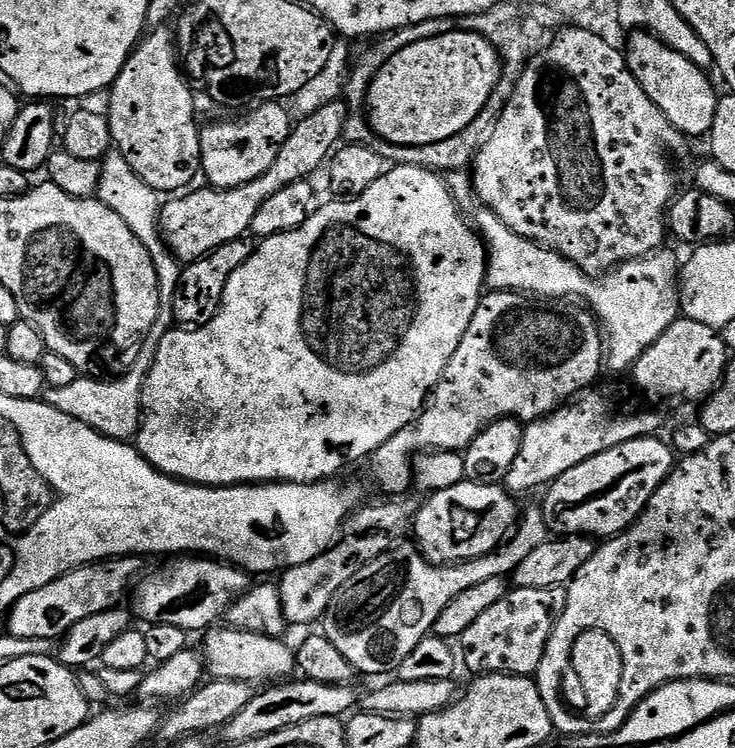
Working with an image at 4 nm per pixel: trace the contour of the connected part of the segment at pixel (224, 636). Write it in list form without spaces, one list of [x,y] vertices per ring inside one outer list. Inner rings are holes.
[[[216,626],[203,637],[202,655],[206,668],[218,680],[268,680],[264,682],[284,682],[297,671],[296,653],[287,648],[283,639],[263,636],[257,632],[247,632],[231,626]],[[291,672],[293,672],[291,674]],[[289,675],[289,676],[288,676]]]

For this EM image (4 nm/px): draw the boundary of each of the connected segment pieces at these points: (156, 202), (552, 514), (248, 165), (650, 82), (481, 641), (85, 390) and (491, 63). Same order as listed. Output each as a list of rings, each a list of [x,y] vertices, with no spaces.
[[[119,154],[104,156],[99,173],[98,199],[100,203],[105,204],[110,210],[114,210],[114,214],[118,214],[118,218],[122,218],[122,222],[126,222],[126,226],[130,226],[130,230],[138,238],[138,242],[142,242],[142,246],[146,246],[157,272],[161,274],[179,273],[182,265],[166,247],[164,237],[160,235],[161,193],[146,186],[146,182],[142,182],[142,178],[138,178],[138,174],[134,174],[134,170],[130,170],[130,162],[126,162],[126,158],[122,158]]]
[[[643,436],[630,442],[622,442],[610,450],[602,450],[602,454],[594,454],[586,458],[586,462],[566,470],[566,474],[562,474],[555,482],[547,485],[543,493],[545,496],[542,511],[549,533],[553,537],[611,538],[619,536],[644,513],[644,507],[650,502],[650,498],[654,498],[654,494],[664,484],[664,479],[670,475],[677,463],[678,456],[671,443],[664,441],[663,444],[656,436]]]
[[[272,102],[276,104],[260,104],[253,112],[248,112],[245,116],[240,116],[237,120],[224,120],[221,124],[212,124],[201,127],[200,145],[202,146],[202,176],[211,187],[214,188],[237,188],[238,186],[246,186],[250,182],[254,182],[254,178],[262,178],[262,174],[266,174],[266,170],[270,170],[270,166],[274,166],[274,162],[278,159],[278,150],[282,150],[282,146],[286,142],[289,132],[294,127],[293,117],[288,117],[288,112],[283,108],[283,103]]]
[[[636,30],[627,37],[626,59],[628,68],[638,78],[642,90],[650,94],[654,106],[666,114],[666,118],[685,137],[707,137],[714,126],[718,92],[712,89],[708,81],[709,73],[699,68],[690,58],[678,54],[670,45],[664,44],[651,32]]]
[[[513,587],[486,614],[480,615],[466,634],[458,637],[463,667],[465,664],[472,674],[501,672],[507,676],[535,677],[556,619],[564,613],[567,601],[567,587],[546,590]]]
[[[141,355],[133,368],[129,368],[119,378],[76,378],[69,384],[60,384],[57,388],[49,387],[42,399],[45,404],[54,406],[62,414],[82,422],[109,436],[112,440],[131,441],[139,433],[142,419],[140,396],[144,393],[144,380],[152,365],[152,356]]]
[[[455,30],[398,50],[374,76],[366,101],[369,127],[387,143],[420,147],[454,138],[476,122],[495,94],[501,56],[478,33]]]

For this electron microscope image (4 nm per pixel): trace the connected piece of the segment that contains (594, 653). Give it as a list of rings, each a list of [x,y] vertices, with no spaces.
[[[586,634],[580,638],[574,650],[574,664],[566,666],[566,672],[560,672],[558,678],[558,702],[564,712],[574,712],[584,720],[596,720],[602,716],[602,732],[606,732],[606,714],[612,724],[612,714],[618,714],[618,710],[612,710],[616,702],[620,700],[622,682],[624,682],[624,652],[620,648],[620,642],[614,638],[606,638],[600,634]]]

